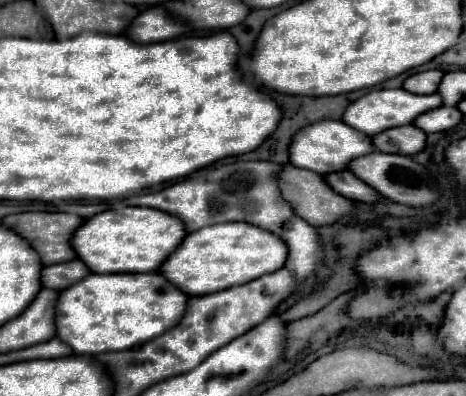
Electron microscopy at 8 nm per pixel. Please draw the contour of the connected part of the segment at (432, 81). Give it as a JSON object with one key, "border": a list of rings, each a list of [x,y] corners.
{"border":[[[438,69],[414,73],[404,81],[404,89],[410,93],[418,93],[418,95],[430,95],[430,93],[438,91],[442,77],[444,77],[444,73]]]}

